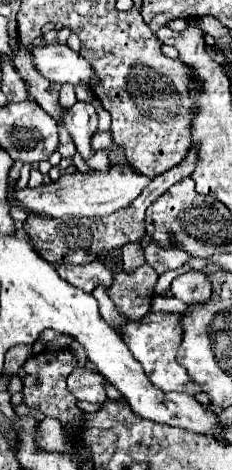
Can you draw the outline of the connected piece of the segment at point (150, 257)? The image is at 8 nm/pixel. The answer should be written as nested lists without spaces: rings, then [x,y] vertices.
[[[152,242],[152,244],[148,244],[146,248],[144,248],[144,252],[146,252],[146,262],[158,272],[158,274],[164,274],[164,272],[168,272],[168,270],[176,270],[178,266],[182,266],[184,262],[188,262],[190,260],[190,256],[186,254],[186,252],[182,252],[182,250],[164,250],[164,248],[160,248],[156,242]]]

